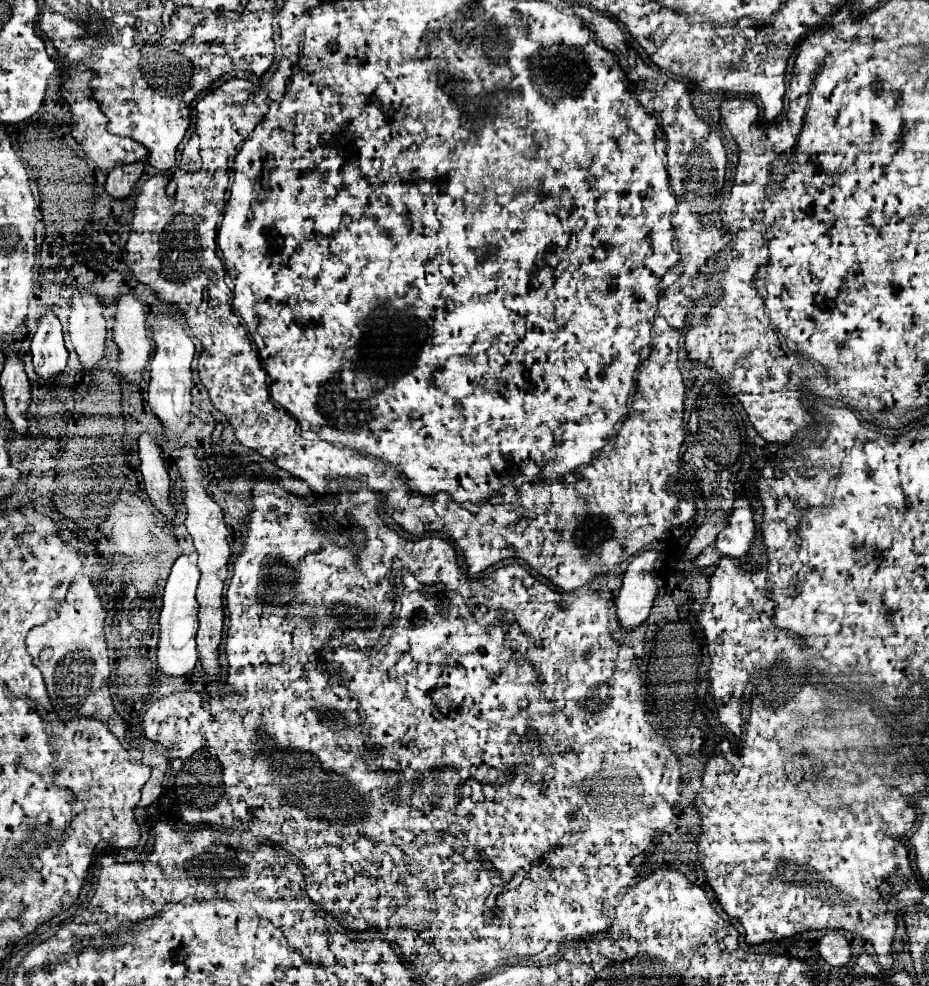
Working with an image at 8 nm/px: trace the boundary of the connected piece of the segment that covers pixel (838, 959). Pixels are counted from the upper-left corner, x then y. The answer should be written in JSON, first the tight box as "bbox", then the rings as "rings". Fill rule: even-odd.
{"bbox":[818,930,850,968],"rings":[[[828,930],[818,942],[820,956],[834,968],[844,966],[850,960],[850,944],[838,930]]]}

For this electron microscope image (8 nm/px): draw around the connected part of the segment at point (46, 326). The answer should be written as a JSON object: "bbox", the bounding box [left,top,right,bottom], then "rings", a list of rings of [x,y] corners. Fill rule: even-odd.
{"bbox":[30,310,68,382],"rings":[[[48,310],[38,320],[38,328],[34,332],[30,352],[32,352],[34,368],[44,380],[54,382],[56,376],[60,372],[64,372],[66,360],[68,360],[68,350],[64,348],[60,320],[54,316],[52,310]]]}

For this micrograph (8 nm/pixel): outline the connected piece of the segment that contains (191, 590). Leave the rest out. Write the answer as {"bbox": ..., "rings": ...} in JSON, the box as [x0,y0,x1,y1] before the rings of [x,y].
{"bbox":[158,556,200,676],"rings":[[[180,556],[170,572],[170,578],[162,596],[162,612],[160,612],[160,642],[158,642],[158,664],[168,676],[184,676],[198,662],[196,650],[196,630],[198,630],[198,602],[196,588],[200,580],[198,566],[190,560],[190,556]]]}

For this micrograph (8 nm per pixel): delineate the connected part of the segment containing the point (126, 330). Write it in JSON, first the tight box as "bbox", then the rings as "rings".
{"bbox":[112,292,152,386],"rings":[[[124,292],[116,300],[112,338],[120,348],[118,370],[130,386],[140,382],[140,372],[148,366],[152,342],[146,330],[146,308],[132,294]]]}

